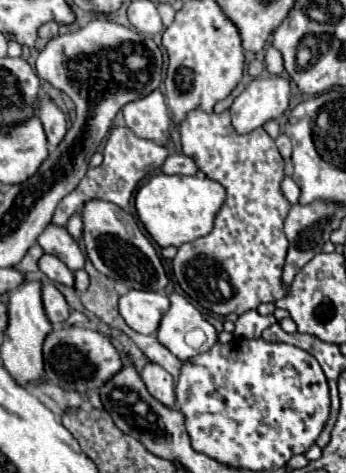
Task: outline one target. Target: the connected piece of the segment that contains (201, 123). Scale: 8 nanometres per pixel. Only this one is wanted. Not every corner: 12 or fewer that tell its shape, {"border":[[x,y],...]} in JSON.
{"border":[[192,110],[182,152],[226,188],[172,260],[218,316],[288,294],[284,162],[264,128]]}

